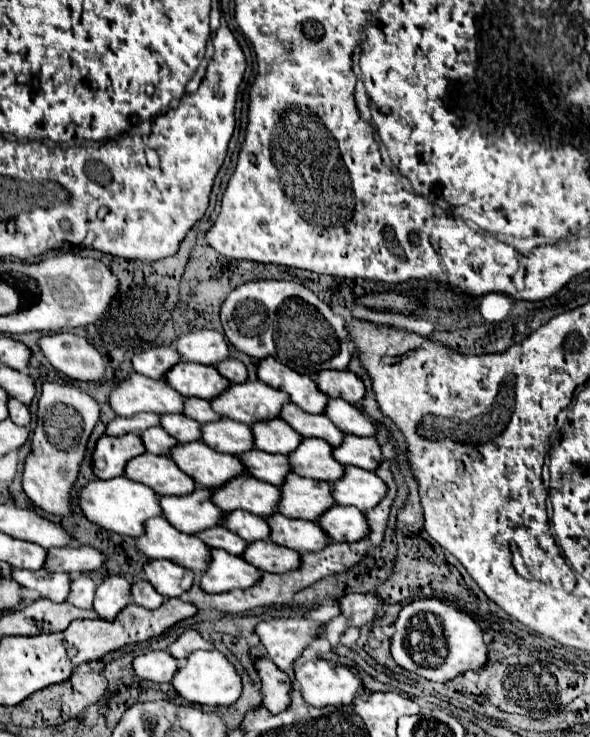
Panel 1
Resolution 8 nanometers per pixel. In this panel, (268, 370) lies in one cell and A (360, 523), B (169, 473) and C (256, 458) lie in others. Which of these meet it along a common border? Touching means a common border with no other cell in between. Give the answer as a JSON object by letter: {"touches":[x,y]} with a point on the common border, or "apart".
{"A":"apart","B":"apart","C":"apart"}

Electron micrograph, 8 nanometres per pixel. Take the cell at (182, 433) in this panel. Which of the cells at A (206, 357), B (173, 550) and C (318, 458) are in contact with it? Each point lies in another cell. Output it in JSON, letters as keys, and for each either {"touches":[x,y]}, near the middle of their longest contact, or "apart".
{"A":"apart","B":"apart","C":"apart"}

